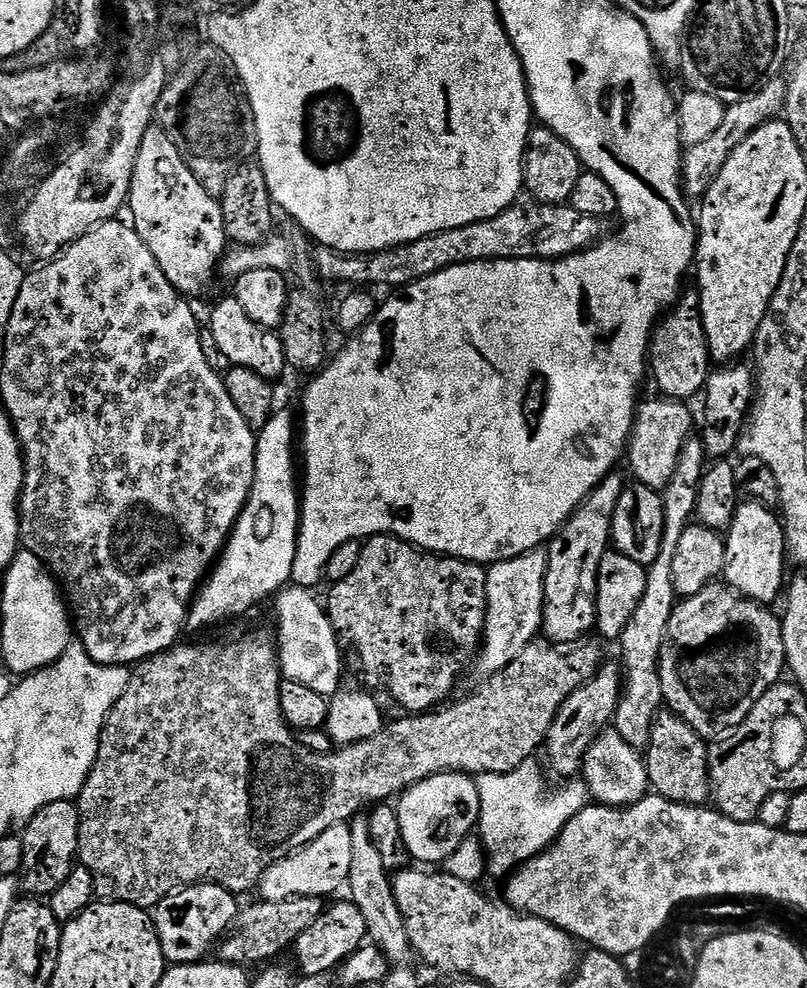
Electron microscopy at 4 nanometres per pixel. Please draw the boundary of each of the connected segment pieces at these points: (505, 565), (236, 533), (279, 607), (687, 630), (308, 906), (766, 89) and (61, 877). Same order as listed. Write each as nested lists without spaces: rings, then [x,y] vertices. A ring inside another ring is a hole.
[[[543,547],[522,554],[518,558],[491,565],[488,573],[488,617],[484,627],[482,647],[478,652],[481,677],[501,672],[526,646],[541,635],[544,623],[544,591],[548,554]]]
[[[284,410],[277,411],[275,416],[272,416],[270,418],[270,422],[268,425],[266,425],[264,428],[259,429],[257,438],[256,438],[256,473],[254,474],[254,486],[250,490],[250,494],[248,495],[248,501],[246,502],[246,506],[242,510],[242,514],[239,518],[236,519],[236,527],[232,529],[232,535],[228,537],[228,543],[224,549],[223,552],[220,553],[214,567],[209,571],[206,579],[201,583],[193,601],[192,601],[192,607],[188,610],[188,623],[187,627],[189,629],[191,628],[212,628],[215,626],[215,624],[220,624],[223,622],[223,620],[232,620],[235,618],[235,616],[240,616],[243,614],[243,612],[248,612],[251,610],[252,607],[255,606],[255,604],[260,604],[263,602],[264,599],[269,596],[269,598],[275,597],[277,593],[281,591],[291,581],[292,579],[292,567],[294,566],[294,554],[296,553],[296,543],[298,542],[298,534],[300,533],[300,501],[302,499],[302,492],[301,489],[298,487],[298,480],[296,484],[296,460],[298,464],[298,424],[296,421],[296,424],[294,421],[292,421],[292,416],[288,412],[284,412]]]
[[[288,586],[275,597],[274,636],[278,641],[280,671],[284,680],[302,682],[302,686],[310,686],[310,690],[318,690],[318,694],[332,698],[342,688],[340,685],[342,644],[330,622],[325,605],[321,601],[319,604],[312,596],[315,595],[307,588]]]
[[[717,582],[711,584],[706,590],[702,590],[693,596],[683,597],[679,601],[680,605],[675,605],[670,614],[670,626],[668,633],[664,639],[664,645],[660,651],[660,677],[662,678],[662,692],[664,694],[665,705],[676,715],[685,720],[688,725],[696,731],[700,736],[712,738],[719,728],[723,730],[731,730],[737,728],[738,725],[745,720],[750,714],[750,710],[754,710],[754,706],[760,703],[762,694],[766,694],[766,690],[770,690],[775,684],[781,683],[782,677],[786,672],[786,646],[782,638],[782,620],[779,615],[776,616],[771,611],[771,607],[765,606],[751,600],[750,597],[744,596],[741,592],[737,592],[734,588],[729,588],[727,583]]]
[[[303,896],[294,900],[283,900],[282,902],[255,902],[249,908],[237,911],[236,920],[231,928],[224,933],[219,945],[219,959],[225,964],[248,964],[267,965],[275,961],[284,951],[295,945],[296,939],[324,913],[326,904],[321,897]]]
[[[777,78],[768,81],[762,88],[756,89],[751,96],[744,97],[743,100],[729,104],[726,107],[726,118],[722,118],[720,129],[706,142],[698,142],[691,145],[682,156],[682,187],[689,197],[696,196],[702,198],[714,186],[714,178],[722,174],[722,166],[730,162],[730,154],[758,130],[758,126],[770,123],[783,113],[786,102],[787,86],[783,79]]]
[[[63,800],[62,802],[50,802],[50,806],[42,806],[42,810],[38,810],[38,814],[34,814],[34,818],[28,821],[22,832],[25,844],[22,888],[25,893],[28,892],[29,897],[51,897],[52,892],[58,890],[58,886],[62,886],[62,882],[66,882],[66,878],[70,878],[73,868],[77,867],[80,851],[81,815],[79,807],[73,801]]]

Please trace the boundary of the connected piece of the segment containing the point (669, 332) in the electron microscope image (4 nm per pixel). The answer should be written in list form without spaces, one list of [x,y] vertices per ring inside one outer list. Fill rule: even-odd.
[[[698,314],[672,316],[661,319],[652,333],[650,345],[650,376],[660,387],[659,395],[669,400],[692,402],[699,397],[708,384],[708,374],[713,371],[714,361],[708,349],[706,326]]]

